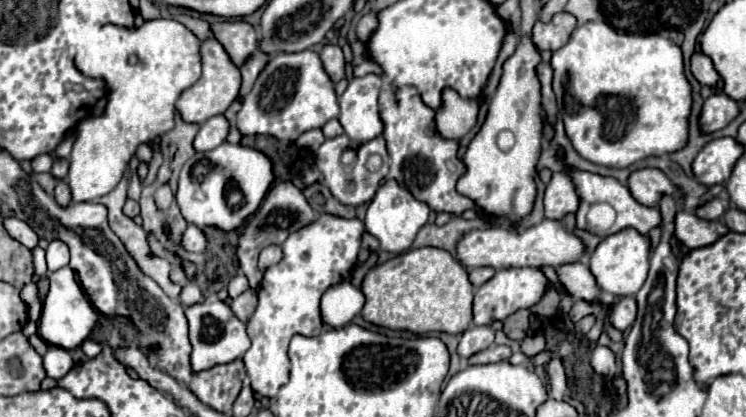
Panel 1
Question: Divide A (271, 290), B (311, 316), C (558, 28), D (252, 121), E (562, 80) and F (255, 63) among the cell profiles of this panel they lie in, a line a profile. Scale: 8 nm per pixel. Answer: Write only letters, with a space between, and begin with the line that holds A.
A B
C
D
E
F

